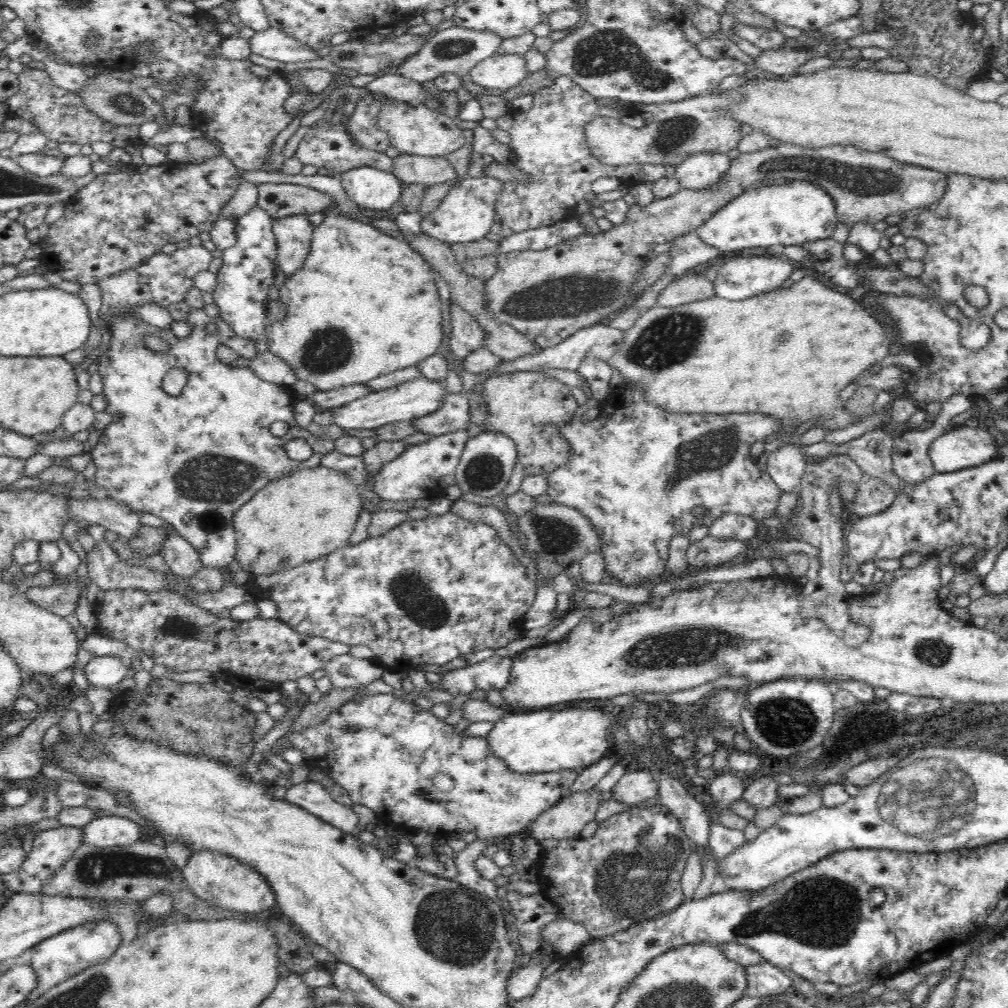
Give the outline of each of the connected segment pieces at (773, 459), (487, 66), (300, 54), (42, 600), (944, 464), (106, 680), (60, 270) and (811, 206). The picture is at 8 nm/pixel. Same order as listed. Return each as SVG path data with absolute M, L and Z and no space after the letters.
M786 444L768 454L766 473L782 493L798 493L808 462L800 444Z
M494 54L476 64L469 72L472 82L483 88L500 88L508 91L526 78L524 56L518 54Z
M273 27L255 32L249 42L252 53L288 65L321 58L317 56L318 52Z
M76 581L50 586L26 587L28 599L37 606L62 618L72 614L80 600L80 585Z
M958 426L932 440L928 454L937 473L944 474L998 458L999 444L986 429Z
M94 656L86 665L84 673L86 680L98 688L115 688L115 686L124 680L128 665L116 656Z
M223 153L218 156L207 159L202 163L174 163L170 162L164 166L150 166L140 165L139 167L131 168L126 172L119 173L105 173L98 175L87 184L85 187L77 190L76 196L72 200L65 204L65 213L62 217L57 219L53 224L49 226L47 236L42 238L40 244L42 247L42 257L48 258L48 264L52 268L51 272L57 272L65 281L71 280L72 282L78 282L82 284L98 284L98 280L103 279L104 276L112 276L116 272L122 272L129 269L134 269L144 265L154 254L161 252L162 246L166 244L177 243L182 240L190 240L195 236L198 236L200 232L210 232L215 220L220 217L220 212L224 208L224 204L228 204L234 196L234 192L238 190L240 186L240 179L238 179L239 169L236 165Z
M786 180L784 184L762 185L756 189L747 189L715 212L701 227L697 234L706 244L717 248L719 251L733 253L763 252L768 246L794 246L804 243L827 239L832 236L836 228L835 204L833 198L819 186L807 180Z

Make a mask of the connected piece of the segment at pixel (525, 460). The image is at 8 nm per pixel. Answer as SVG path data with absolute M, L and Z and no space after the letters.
M540 371L502 373L501 375L488 377L481 383L480 387L488 412L484 421L484 430L500 432L516 443L517 458L524 467L525 477L534 476L534 474L547 477L550 472L556 472L560 466L566 466L566 462L570 460L572 454L567 440L563 439L559 430L575 417L576 409L581 403L579 393L556 378L545 376Z

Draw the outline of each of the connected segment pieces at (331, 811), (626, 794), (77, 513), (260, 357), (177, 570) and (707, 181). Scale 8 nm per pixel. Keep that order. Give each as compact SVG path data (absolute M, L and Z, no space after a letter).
M304 781L291 785L285 799L339 828L344 834L353 833L358 826L358 815L351 807L334 801L328 790L318 781Z
M648 769L627 771L613 788L614 800L630 806L638 806L658 795L658 782L654 781L654 776Z
M109 497L104 500L70 499L69 502L68 519L76 520L80 529L102 525L119 537L130 540L139 534L143 526L138 511Z
M270 350L258 353L248 365L262 380L290 388L297 378L288 363Z
M173 533L167 537L158 554L164 557L164 563L170 567L171 572L179 577L190 578L205 567L196 548Z
M699 152L677 164L674 176L682 189L704 190L723 179L730 161L728 153Z

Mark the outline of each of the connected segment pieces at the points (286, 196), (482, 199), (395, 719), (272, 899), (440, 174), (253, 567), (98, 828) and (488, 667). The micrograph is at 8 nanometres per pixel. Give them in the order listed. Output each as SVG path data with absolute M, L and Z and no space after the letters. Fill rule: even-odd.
M262 183L258 187L257 206L260 206L273 218L280 220L292 214L314 214L326 208L337 206L330 195L319 190L288 183Z
M486 175L480 178L465 176L461 181L452 185L444 200L421 220L421 230L433 239L449 244L474 242L484 238L494 224L495 202L499 199L503 184L502 180Z
M392 692L369 694L346 702L338 710L330 712L326 720L314 726L310 726L301 732L292 733L289 736L290 742L288 742L286 746L274 746L272 752L279 755L284 749L302 749L302 751L304 751L305 763L310 768L318 768L318 770L324 772L332 778L334 782L340 784L340 786L348 791L353 804L362 804L362 806L371 808L377 815L377 818L380 818L379 820L382 820L386 824L398 826L399 829L404 831L415 831L422 828L422 830L439 837L454 832L474 832L480 840L496 838L498 836L508 836L509 834L517 834L523 832L524 829L526 830L531 822L536 820L542 812L553 807L560 799L568 796L570 787L580 772L577 769L530 774L514 772L504 766L499 759L495 759L495 756L490 753L490 745L488 745L486 737L470 736L465 733L465 730L456 733L454 732L454 726L456 726L456 724L447 724L444 722L444 718L436 717L430 709L421 709L412 702L405 702L400 697L396 697ZM438 772L446 772L451 776L452 780L454 780L454 787L452 789L449 791L440 791L434 786L432 780L434 780L434 776L436 776Z
M208 849L193 852L182 870L182 877L191 895L196 895L215 907L264 914L268 913L264 910L269 910L276 904L276 894L272 892L270 884L254 868L248 868L248 864L242 864L240 860L220 852L210 852Z
M401 153L393 159L393 173L404 185L418 183L425 189L456 178L456 170L446 156L418 156Z
M324 466L292 472L262 488L235 512L235 559L254 577L322 558L349 544L362 509L360 488L349 476Z
M102 813L82 827L82 843L100 848L128 846L142 838L142 826L122 816Z
M495 654L474 665L449 671L439 683L432 684L436 690L446 690L455 697L478 689L501 691L510 679L512 659Z

